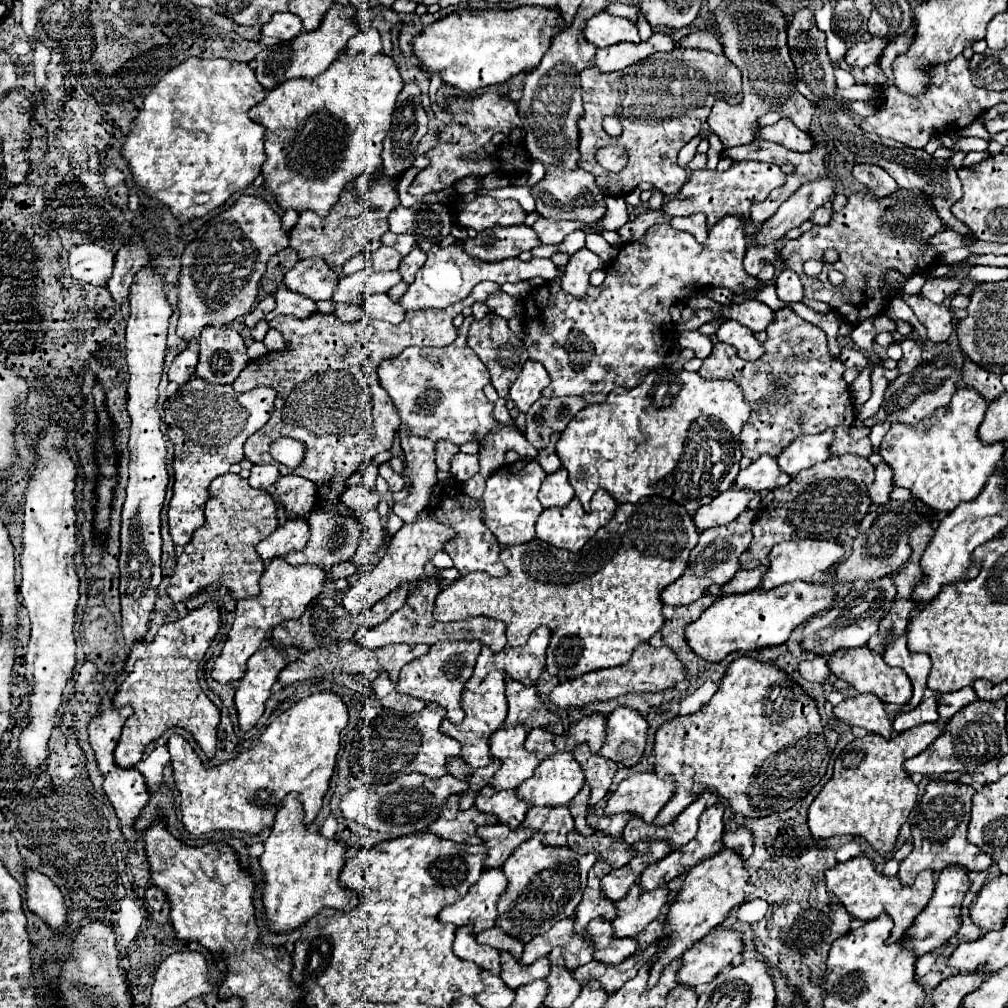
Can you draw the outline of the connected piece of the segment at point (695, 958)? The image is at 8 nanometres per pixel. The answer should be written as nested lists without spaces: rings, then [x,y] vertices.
[[[721,926],[713,928],[683,954],[683,968],[677,974],[679,982],[687,986],[711,982],[743,952],[743,938],[745,934],[741,930]]]

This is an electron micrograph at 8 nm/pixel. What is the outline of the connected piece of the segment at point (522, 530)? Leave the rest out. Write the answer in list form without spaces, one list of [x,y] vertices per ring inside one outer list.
[[[521,458],[515,464],[505,464],[497,472],[493,472],[493,476],[487,478],[487,488],[483,492],[483,520],[501,546],[523,544],[535,536],[535,520],[543,510],[537,500],[537,492],[545,476],[547,474],[535,458]]]

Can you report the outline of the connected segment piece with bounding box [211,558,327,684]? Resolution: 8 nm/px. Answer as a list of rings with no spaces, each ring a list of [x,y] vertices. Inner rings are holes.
[[[275,558],[269,564],[265,564],[265,572],[261,576],[261,592],[259,596],[253,598],[243,598],[237,600],[237,610],[235,610],[235,622],[229,630],[229,636],[223,644],[221,654],[217,656],[215,664],[213,664],[213,672],[211,676],[221,682],[233,682],[243,678],[247,660],[251,658],[251,654],[263,644],[263,640],[269,638],[271,628],[277,626],[281,620],[289,620],[289,618],[297,618],[305,612],[307,604],[319,596],[323,582],[327,578],[327,572],[323,568],[315,568],[315,566],[291,566],[287,564],[283,558]]]

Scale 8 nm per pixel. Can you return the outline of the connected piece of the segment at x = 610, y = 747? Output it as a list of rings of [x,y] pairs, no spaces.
[[[619,706],[607,720],[607,740],[599,754],[621,762],[623,766],[637,764],[647,742],[647,720],[629,706]]]

